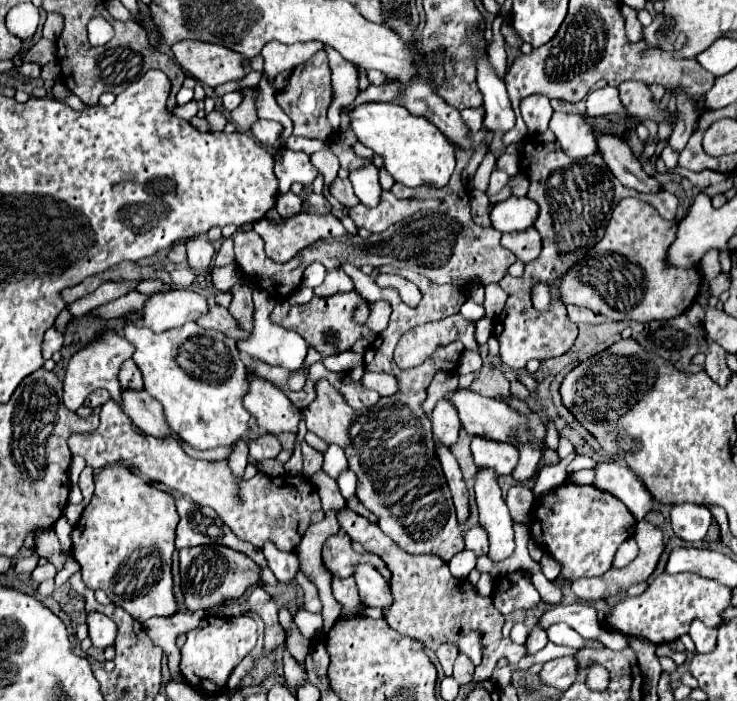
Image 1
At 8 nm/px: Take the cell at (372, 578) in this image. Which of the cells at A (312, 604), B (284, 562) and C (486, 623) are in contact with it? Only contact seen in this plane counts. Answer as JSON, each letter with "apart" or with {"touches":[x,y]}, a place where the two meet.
{"A":"apart","B":"apart","C":{"touches":[391,595]}}

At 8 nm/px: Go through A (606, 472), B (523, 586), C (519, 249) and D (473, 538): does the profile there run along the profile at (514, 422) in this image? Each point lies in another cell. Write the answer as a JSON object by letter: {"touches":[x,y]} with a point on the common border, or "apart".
{"A":"apart","B":"apart","C":"apart","D":"apart"}

